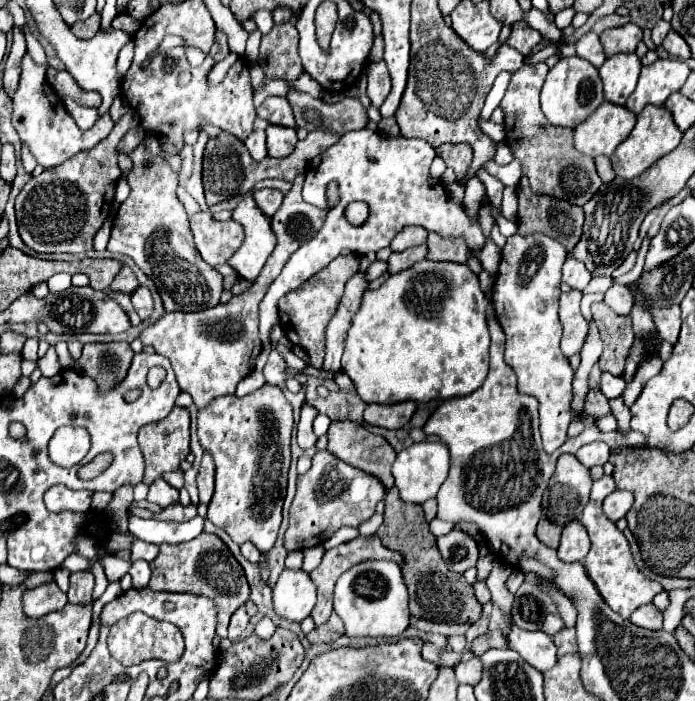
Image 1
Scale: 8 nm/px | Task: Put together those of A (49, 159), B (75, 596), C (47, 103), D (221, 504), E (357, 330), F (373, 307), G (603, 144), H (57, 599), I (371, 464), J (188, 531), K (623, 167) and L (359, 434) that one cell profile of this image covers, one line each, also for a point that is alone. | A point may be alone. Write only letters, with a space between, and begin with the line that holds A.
A C
B
D
E F
G
H
I L
J
K

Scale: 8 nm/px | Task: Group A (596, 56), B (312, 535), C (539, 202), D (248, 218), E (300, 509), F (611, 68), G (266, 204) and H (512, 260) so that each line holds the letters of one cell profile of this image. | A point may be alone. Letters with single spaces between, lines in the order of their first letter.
A
B E
C
D
F
G
H

